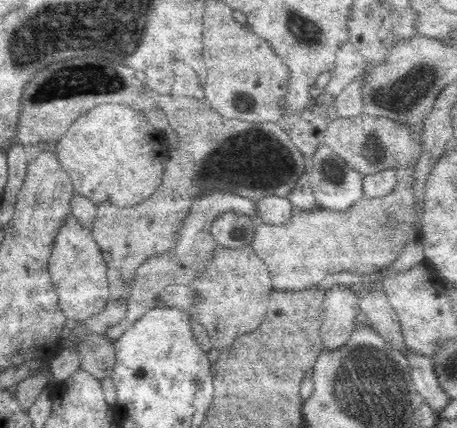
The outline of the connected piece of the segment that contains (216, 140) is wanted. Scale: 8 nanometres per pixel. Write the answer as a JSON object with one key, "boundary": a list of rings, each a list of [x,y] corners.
{"boundary":[[[151,66],[151,70],[142,74],[145,74],[142,76],[145,90],[156,100],[157,106],[166,112],[171,128],[177,133],[179,148],[171,149],[169,159],[165,162],[163,182],[147,202],[125,210],[115,206],[107,210],[103,204],[97,206],[99,214],[93,228],[95,240],[103,250],[107,266],[121,270],[127,286],[125,294],[119,300],[109,300],[103,312],[93,316],[91,320],[81,322],[82,328],[86,330],[84,334],[92,332],[105,335],[111,326],[119,324],[125,318],[127,298],[133,288],[137,268],[151,256],[163,254],[175,246],[177,230],[181,228],[183,218],[190,214],[195,198],[214,191],[238,194],[254,201],[280,193],[287,195],[296,188],[299,178],[307,169],[307,158],[295,147],[287,131],[281,130],[281,126],[273,122],[255,124],[229,120],[215,112],[206,97],[195,100],[171,94],[175,76],[167,68]]]}

